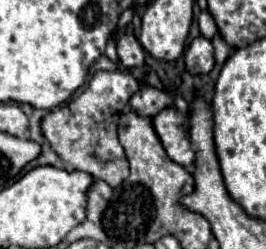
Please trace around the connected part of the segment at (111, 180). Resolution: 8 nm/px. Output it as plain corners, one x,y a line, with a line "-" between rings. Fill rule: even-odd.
96,71
86,91
44,117
44,137
64,163
72,163
76,169
104,179
110,187
118,187
128,177
128,159
116,137
116,121
140,87
140,81
126,71

